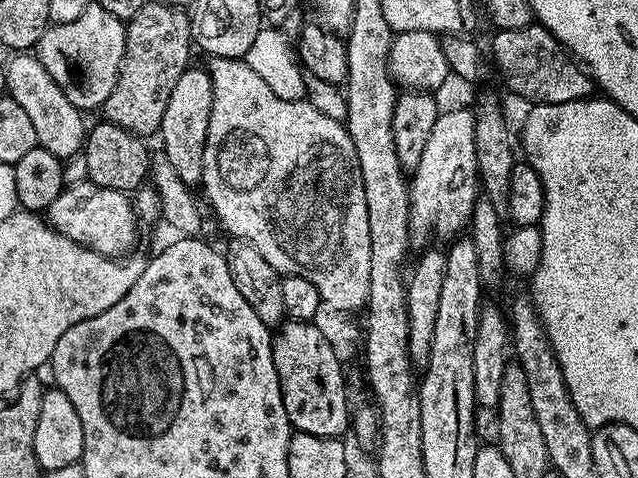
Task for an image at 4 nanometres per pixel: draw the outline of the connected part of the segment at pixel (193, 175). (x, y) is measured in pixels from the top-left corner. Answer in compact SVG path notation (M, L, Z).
M190 65L175 81L175 89L171 89L171 98L167 101L167 110L163 113L163 121L159 132L159 140L163 146L163 154L171 166L179 172L179 177L187 181L187 185L196 188L203 177L203 149L207 141L207 125L211 121L213 108L213 86L208 70L204 66Z

